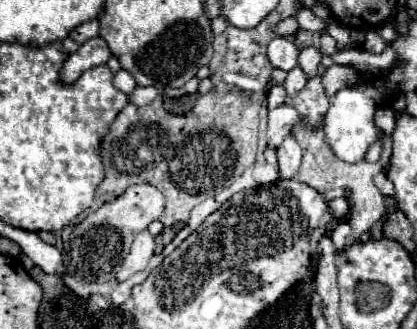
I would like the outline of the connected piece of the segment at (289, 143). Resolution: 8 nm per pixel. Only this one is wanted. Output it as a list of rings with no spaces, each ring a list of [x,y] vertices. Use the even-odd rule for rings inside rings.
[[[288,135],[284,139],[284,143],[276,149],[278,153],[278,175],[280,179],[292,179],[298,169],[300,169],[300,161],[302,161],[302,149],[296,143],[296,139],[292,135]]]

